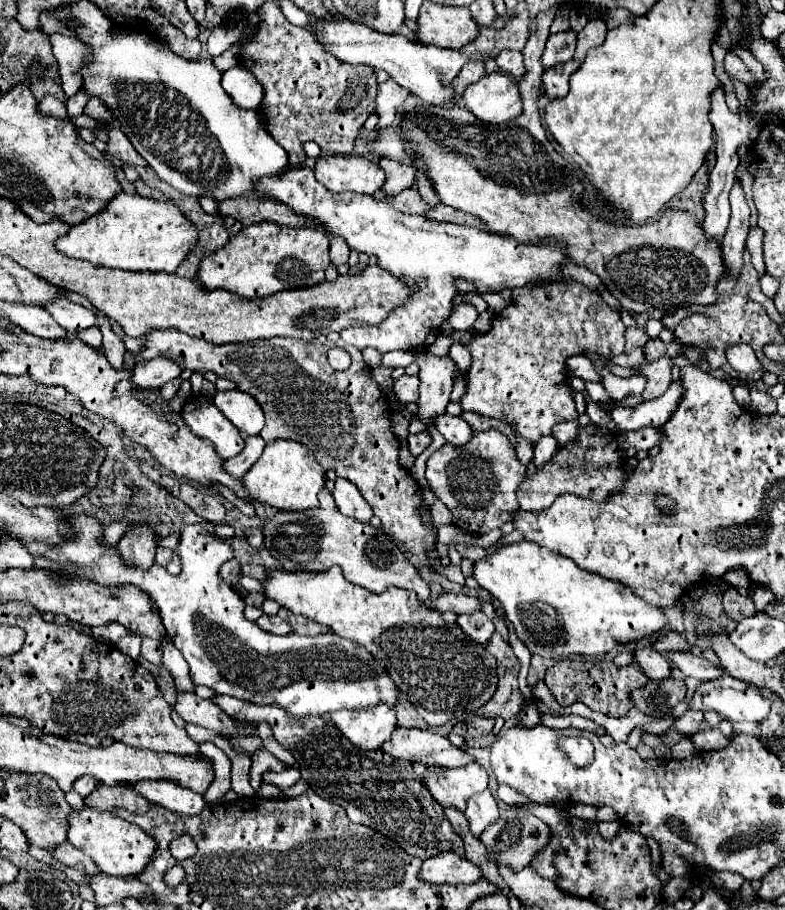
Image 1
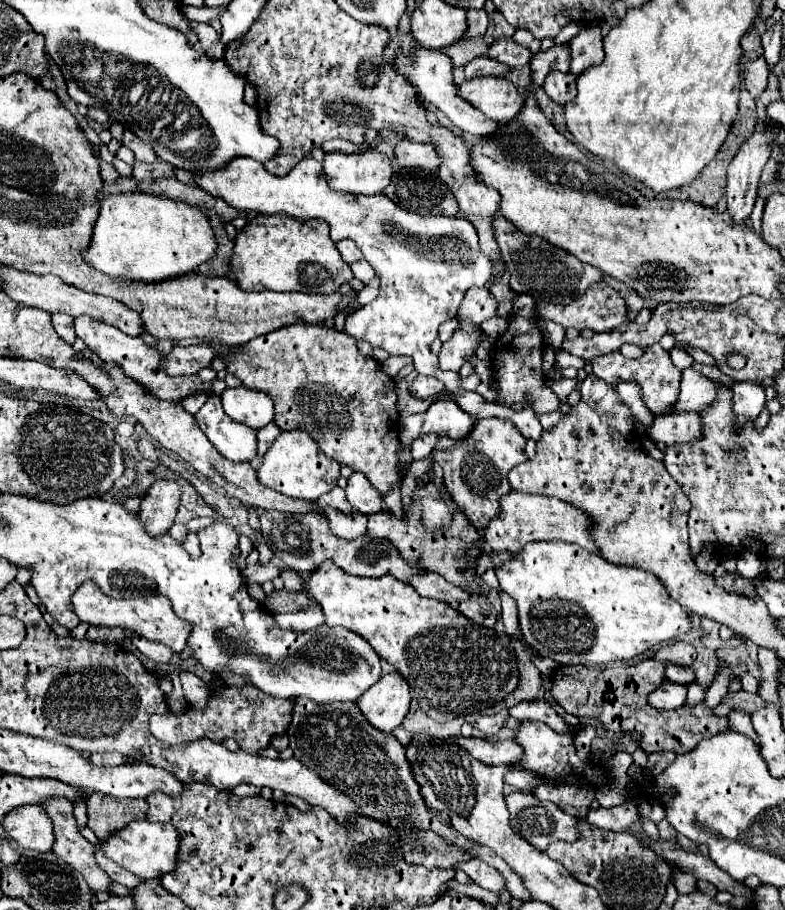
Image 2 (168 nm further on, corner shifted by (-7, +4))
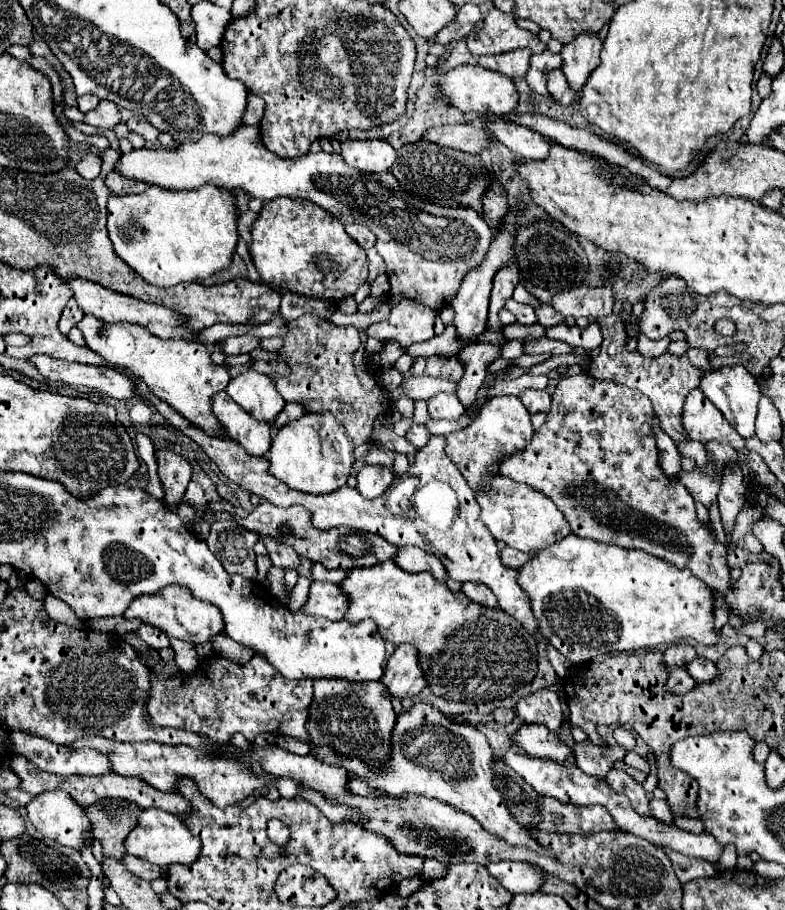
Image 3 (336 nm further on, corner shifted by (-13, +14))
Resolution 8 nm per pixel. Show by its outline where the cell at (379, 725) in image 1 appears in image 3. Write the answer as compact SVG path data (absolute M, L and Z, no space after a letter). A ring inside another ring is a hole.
M412 645L396 647L396 651L386 661L384 675L380 681L396 699L418 695L426 687L426 679L418 665L416 647Z

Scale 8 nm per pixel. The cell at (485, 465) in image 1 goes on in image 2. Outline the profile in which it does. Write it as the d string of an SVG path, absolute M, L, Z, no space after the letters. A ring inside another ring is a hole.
M490 417L478 419L478 435L474 431L466 439L456 441L454 447L434 453L434 461L444 469L444 483L450 497L468 515L474 527L484 529L488 519L498 515L498 499L510 493L510 485L506 483L510 467L528 459L524 447L526 439L512 421Z

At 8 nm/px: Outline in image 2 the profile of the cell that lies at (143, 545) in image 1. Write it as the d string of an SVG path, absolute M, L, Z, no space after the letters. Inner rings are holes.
M156 481L142 505L140 505L140 519L150 535L164 535L168 533L180 505L180 487L174 481Z

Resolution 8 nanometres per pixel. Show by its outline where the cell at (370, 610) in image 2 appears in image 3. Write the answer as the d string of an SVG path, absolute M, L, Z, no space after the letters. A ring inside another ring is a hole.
M388 561L376 567L350 569L340 583L340 589L350 599L344 619L352 623L372 619L382 637L396 647L402 643L416 645L418 663L430 691L446 701L488 703L496 699L506 699L536 677L536 637L532 637L520 621L508 617L500 607L490 609L470 601L462 591L452 593L446 583L434 579L430 573L412 575L402 571L394 561Z

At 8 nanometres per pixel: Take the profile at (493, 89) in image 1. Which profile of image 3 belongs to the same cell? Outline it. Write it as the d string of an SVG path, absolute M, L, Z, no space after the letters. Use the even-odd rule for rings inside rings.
M460 65L456 69L450 69L440 79L442 93L450 99L450 105L458 107L462 113L494 113L494 115L510 115L518 105L518 91L510 77L504 77L496 71L488 71L480 65Z

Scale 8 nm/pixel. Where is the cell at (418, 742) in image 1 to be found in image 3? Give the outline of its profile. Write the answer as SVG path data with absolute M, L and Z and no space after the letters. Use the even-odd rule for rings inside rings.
M522 725L512 737L514 747L520 747L528 757L538 759L550 759L556 763L562 763L564 757L570 753L570 749L558 739L556 733L546 729L544 725Z

